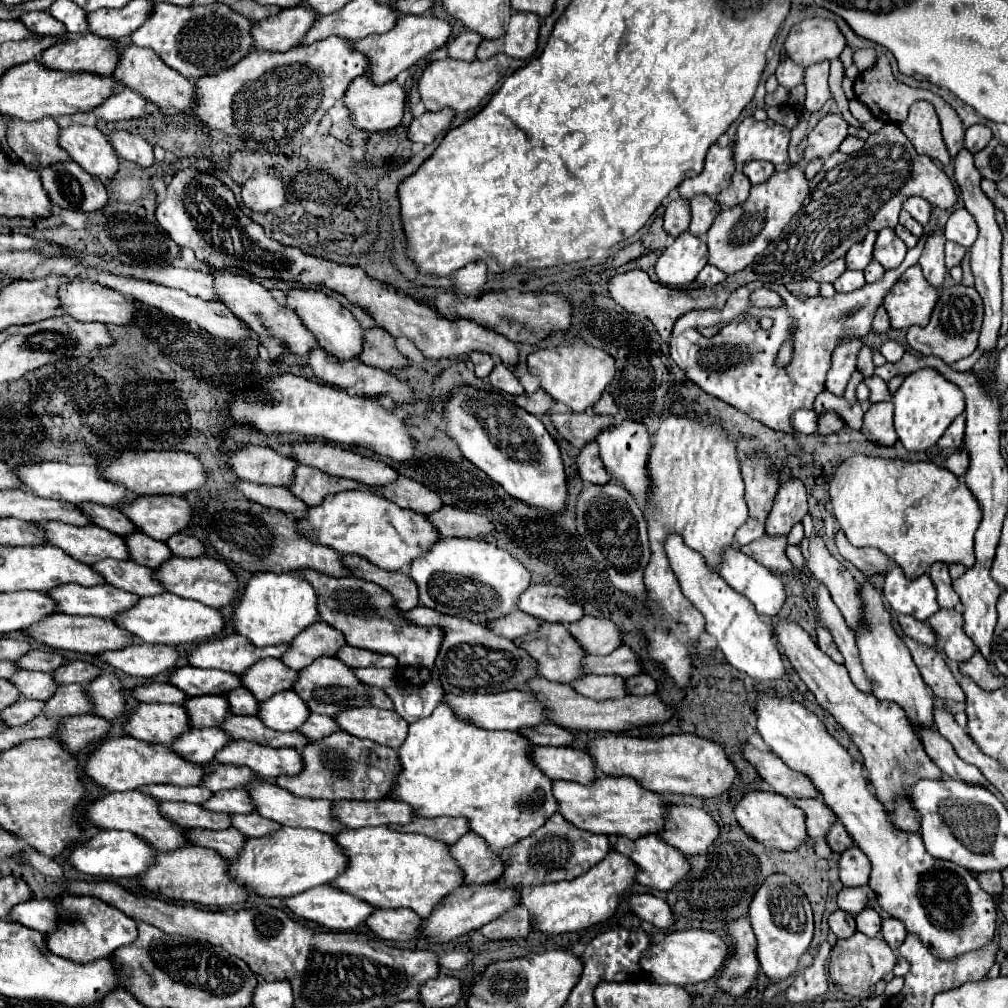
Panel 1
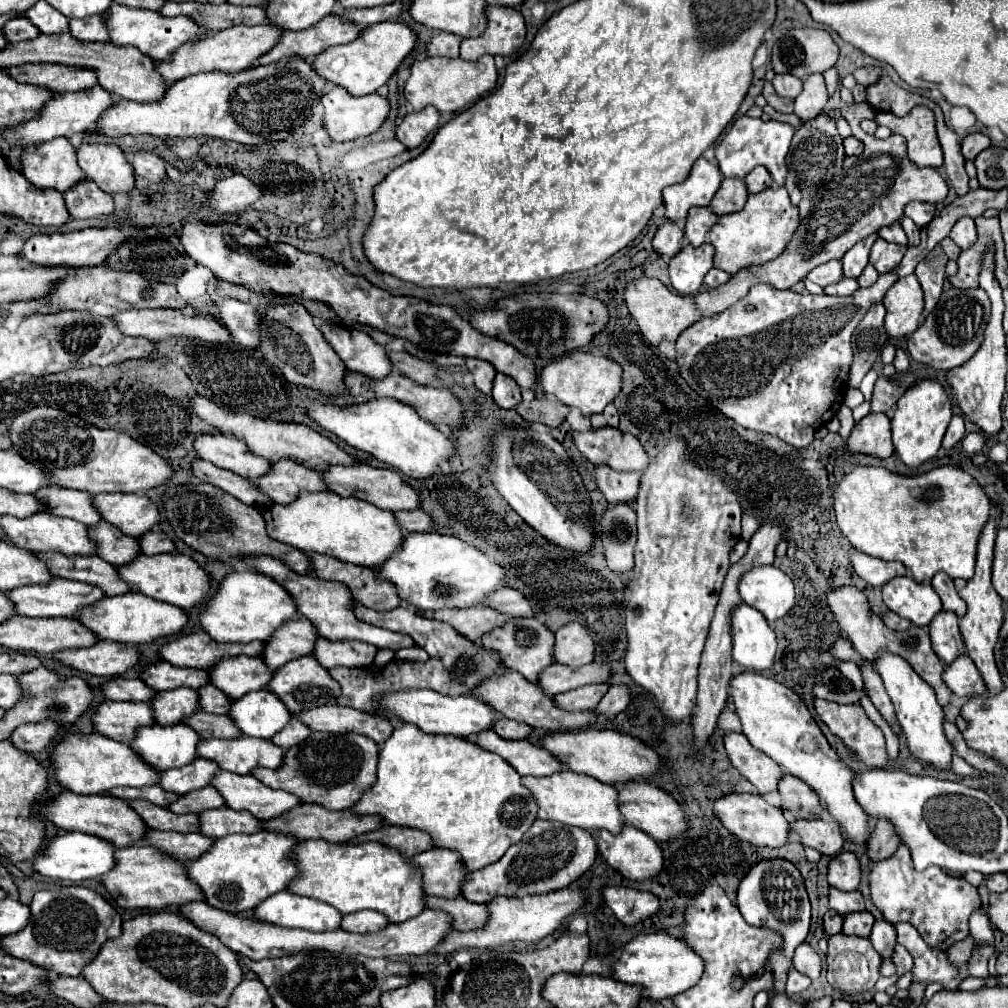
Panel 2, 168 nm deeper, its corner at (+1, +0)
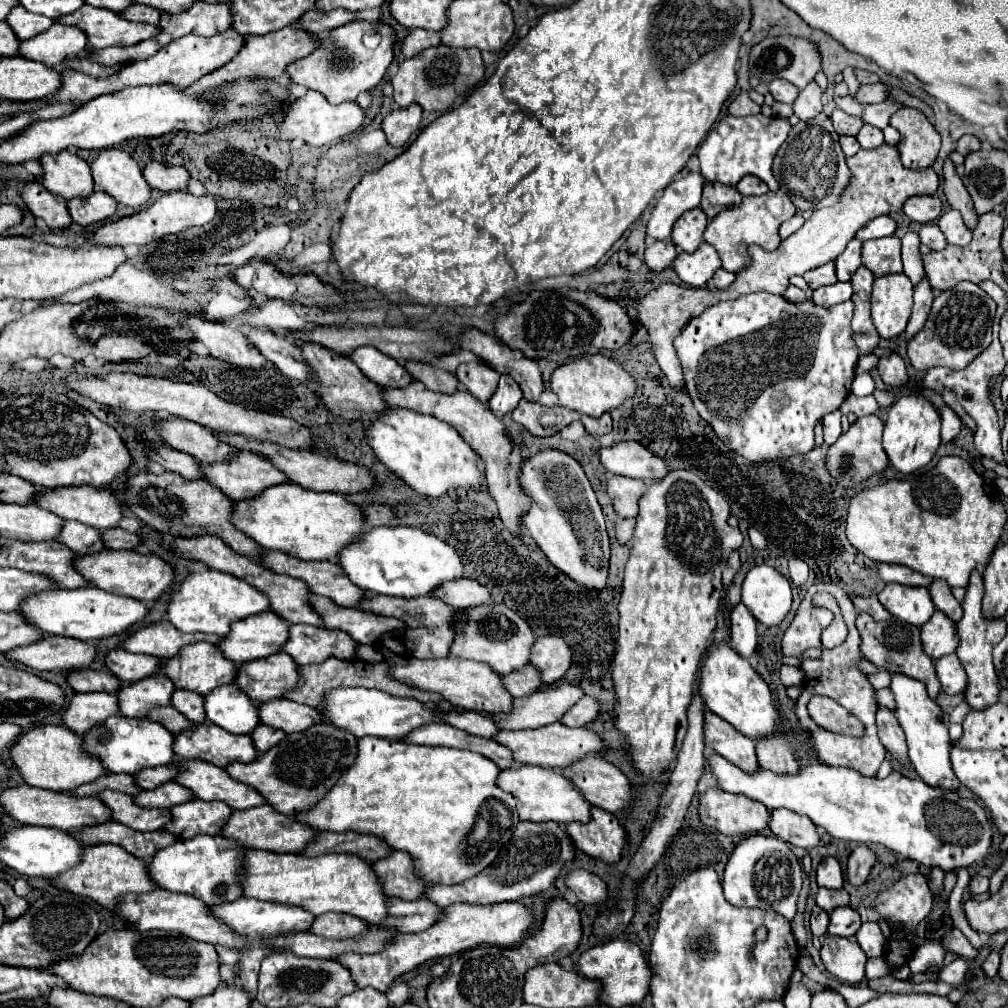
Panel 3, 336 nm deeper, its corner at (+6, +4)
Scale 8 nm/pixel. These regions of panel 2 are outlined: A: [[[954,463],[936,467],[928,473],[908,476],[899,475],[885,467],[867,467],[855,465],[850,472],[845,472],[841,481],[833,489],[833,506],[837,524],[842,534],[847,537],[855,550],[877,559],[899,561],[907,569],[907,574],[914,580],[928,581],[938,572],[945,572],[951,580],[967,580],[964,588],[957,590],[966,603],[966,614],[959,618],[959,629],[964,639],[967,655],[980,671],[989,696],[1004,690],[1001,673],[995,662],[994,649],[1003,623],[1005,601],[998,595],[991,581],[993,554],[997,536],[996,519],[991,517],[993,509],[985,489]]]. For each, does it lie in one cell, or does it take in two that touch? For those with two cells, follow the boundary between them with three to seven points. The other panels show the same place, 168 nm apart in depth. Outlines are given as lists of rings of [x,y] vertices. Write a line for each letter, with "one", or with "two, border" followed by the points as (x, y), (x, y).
A: two, border (991, 517), (983, 525), (978, 536), (974, 571), (967, 580)

